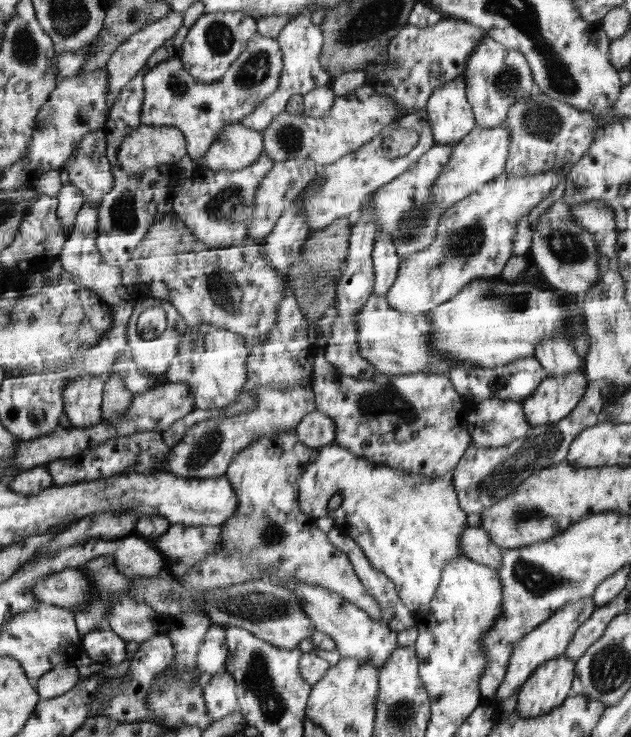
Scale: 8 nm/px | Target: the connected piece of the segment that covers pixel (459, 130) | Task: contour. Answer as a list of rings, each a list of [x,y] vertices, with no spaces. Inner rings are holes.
[[[464,75],[433,88],[426,112],[436,144],[454,146],[477,125],[465,90]]]

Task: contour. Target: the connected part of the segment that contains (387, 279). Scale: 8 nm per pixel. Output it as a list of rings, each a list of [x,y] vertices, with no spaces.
[[[378,233],[373,244],[373,284],[374,295],[384,297],[396,280],[401,259],[396,254],[396,247],[389,234]]]

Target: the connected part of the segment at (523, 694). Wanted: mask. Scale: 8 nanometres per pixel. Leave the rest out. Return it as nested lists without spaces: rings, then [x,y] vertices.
[[[565,654],[539,666],[516,694],[514,711],[522,718],[536,718],[562,705],[570,696],[575,662]]]

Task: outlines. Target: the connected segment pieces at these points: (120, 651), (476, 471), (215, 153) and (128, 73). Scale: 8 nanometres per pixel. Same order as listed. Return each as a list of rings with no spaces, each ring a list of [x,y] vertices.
[[[110,628],[91,630],[82,638],[82,649],[95,664],[114,666],[125,660],[130,645]]]
[[[590,381],[578,406],[562,421],[532,427],[527,437],[517,439],[504,447],[478,449],[474,445],[475,440],[471,440],[471,445],[468,446],[462,460],[453,469],[455,491],[463,510],[467,514],[478,512],[480,515],[497,500],[519,488],[532,473],[536,472],[536,469],[548,468],[550,465],[564,461],[571,443],[584,430],[598,423],[610,394],[611,386],[606,381]]]
[[[235,122],[223,128],[216,142],[196,163],[213,171],[236,171],[255,164],[263,153],[261,132]]]
[[[168,13],[166,17],[159,18],[158,21],[151,25],[140,29],[138,33],[134,33],[112,56],[108,59],[107,73],[109,74],[109,91],[106,97],[106,112],[107,118],[110,117],[109,112],[114,104],[114,100],[118,98],[118,94],[122,90],[122,86],[130,82],[131,78],[141,69],[150,56],[156,52],[166,41],[170,41],[172,37],[178,32],[183,23],[183,13]]]

